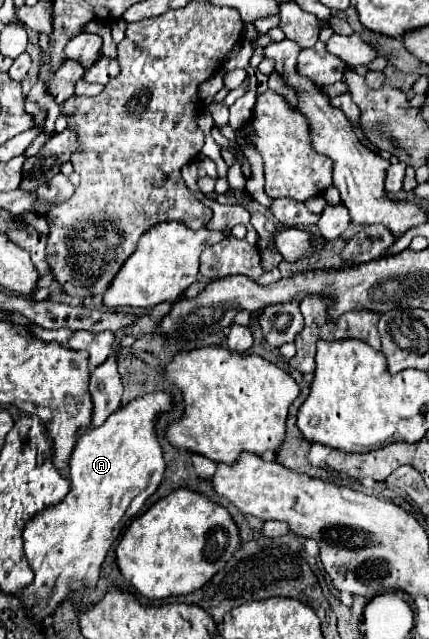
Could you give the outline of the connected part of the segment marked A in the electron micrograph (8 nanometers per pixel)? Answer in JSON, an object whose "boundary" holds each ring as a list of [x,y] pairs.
{"boundary":[[[149,392],[141,394],[129,404],[121,406],[115,414],[111,414],[105,424],[99,428],[91,428],[83,432],[75,444],[75,450],[69,458],[69,474],[71,474],[71,490],[65,500],[53,508],[45,508],[39,512],[31,522],[27,522],[23,540],[25,540],[25,558],[35,572],[35,580],[21,592],[21,604],[27,608],[29,616],[35,620],[43,620],[53,614],[53,610],[61,604],[61,600],[73,590],[73,584],[95,586],[99,580],[101,564],[117,540],[121,530],[131,522],[139,510],[143,508],[145,500],[155,494],[163,480],[165,460],[163,450],[155,432],[157,418],[173,410],[173,394],[171,392]]]}

